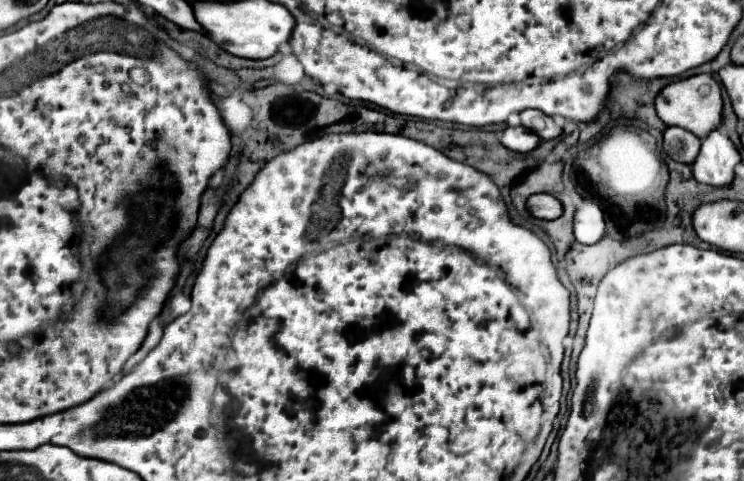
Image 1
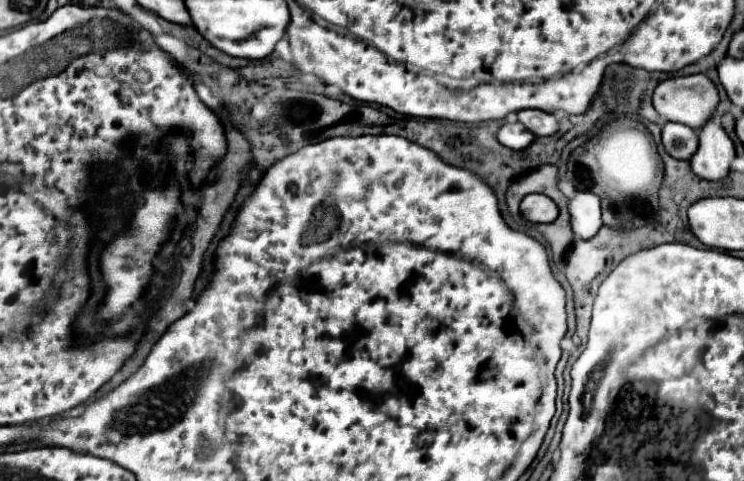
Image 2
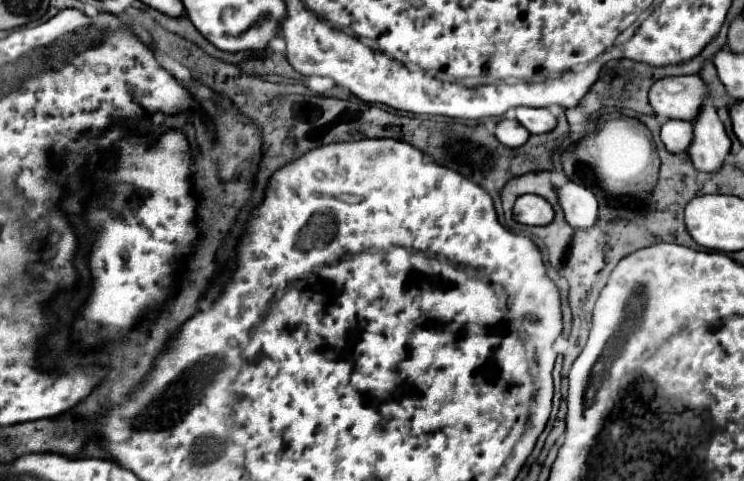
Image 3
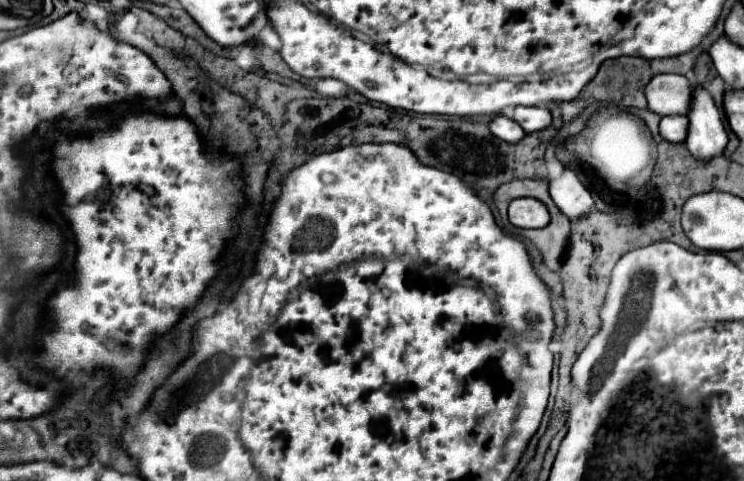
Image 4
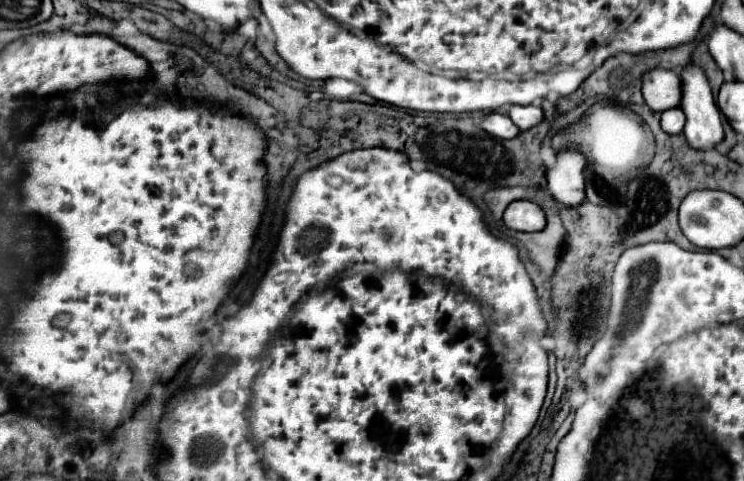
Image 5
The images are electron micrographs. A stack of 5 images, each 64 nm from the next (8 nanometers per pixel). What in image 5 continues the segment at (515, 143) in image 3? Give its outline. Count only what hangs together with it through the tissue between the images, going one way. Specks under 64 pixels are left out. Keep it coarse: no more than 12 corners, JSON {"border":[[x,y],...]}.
{"border":[[498,112],[486,114],[480,122],[496,138],[512,138],[520,130]]}

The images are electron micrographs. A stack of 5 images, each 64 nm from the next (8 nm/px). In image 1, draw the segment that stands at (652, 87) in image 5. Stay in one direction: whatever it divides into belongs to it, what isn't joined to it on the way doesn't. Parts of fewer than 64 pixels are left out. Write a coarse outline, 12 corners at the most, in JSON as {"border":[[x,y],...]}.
{"border":[[710,74],[664,86],[656,112],[704,138],[722,120]]}

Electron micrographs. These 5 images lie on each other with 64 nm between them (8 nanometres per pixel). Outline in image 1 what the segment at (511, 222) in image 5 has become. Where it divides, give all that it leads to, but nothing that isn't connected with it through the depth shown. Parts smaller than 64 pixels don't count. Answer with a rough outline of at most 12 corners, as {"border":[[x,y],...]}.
{"border":[[532,194],[528,212],[538,220],[556,220],[562,204],[548,194]]}

